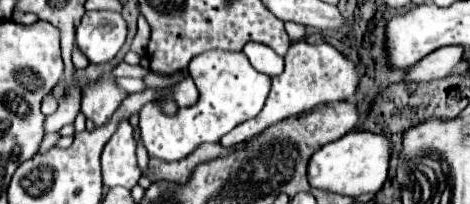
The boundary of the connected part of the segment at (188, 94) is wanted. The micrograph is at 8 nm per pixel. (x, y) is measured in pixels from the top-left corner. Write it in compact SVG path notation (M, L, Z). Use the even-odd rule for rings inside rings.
M187 75L181 83L177 83L173 87L173 95L175 95L175 101L179 107L191 107L197 103L199 99L199 91L191 79L191 75Z

